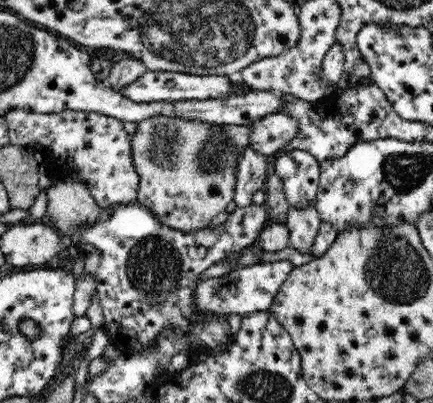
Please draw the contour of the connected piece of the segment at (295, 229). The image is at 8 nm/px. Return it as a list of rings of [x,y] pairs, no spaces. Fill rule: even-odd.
[[[314,202],[304,208],[290,206],[286,212],[286,226],[290,231],[289,247],[308,255],[318,235],[320,224],[321,220]]]

